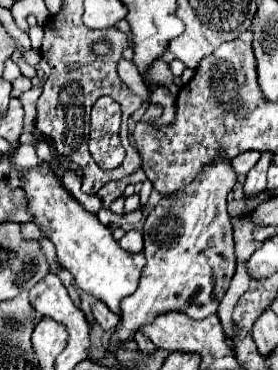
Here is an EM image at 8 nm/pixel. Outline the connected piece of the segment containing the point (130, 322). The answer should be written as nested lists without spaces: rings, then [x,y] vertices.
[[[219,159],[207,165],[187,187],[163,197],[149,213],[143,229],[147,265],[137,291],[121,301],[123,315],[113,335],[117,345],[161,313],[181,311],[191,319],[205,319],[217,311],[235,273],[233,225],[227,213],[227,193],[233,185],[231,161]]]

